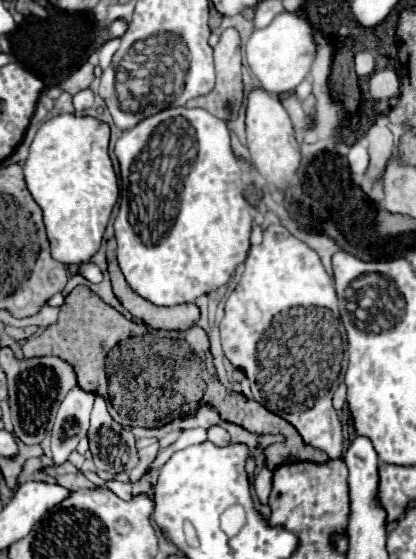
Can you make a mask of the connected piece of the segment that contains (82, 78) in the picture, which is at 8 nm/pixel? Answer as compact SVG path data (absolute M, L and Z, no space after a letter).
M83 64L83 68L77 68L67 80L63 80L61 90L67 90L69 94L77 94L83 88L89 88L93 82L93 64Z

